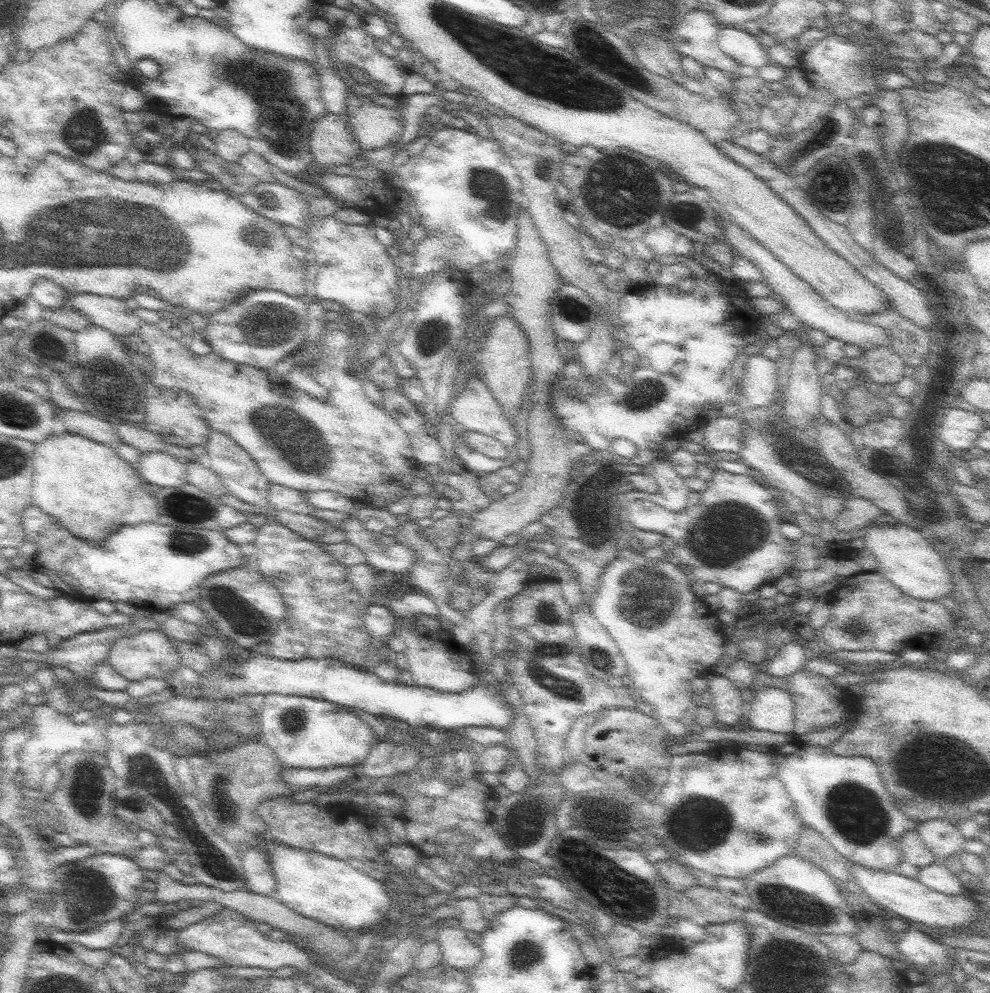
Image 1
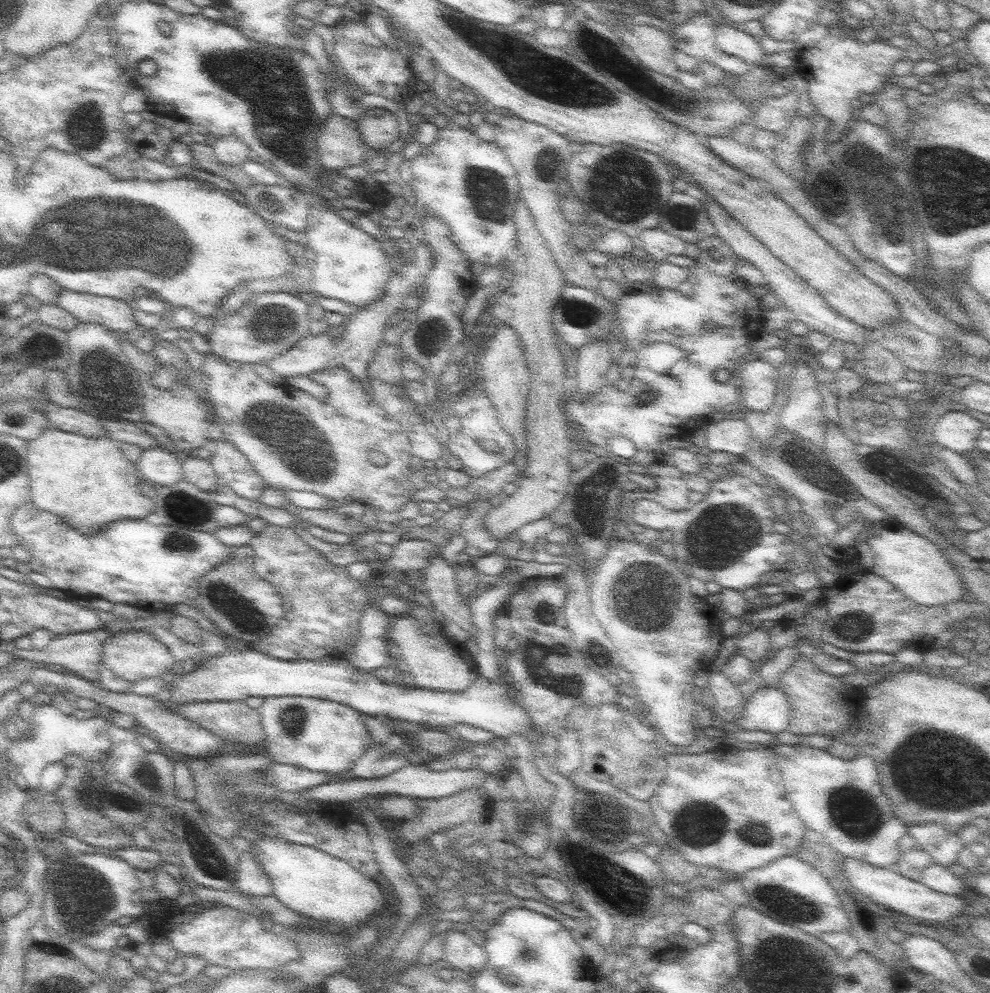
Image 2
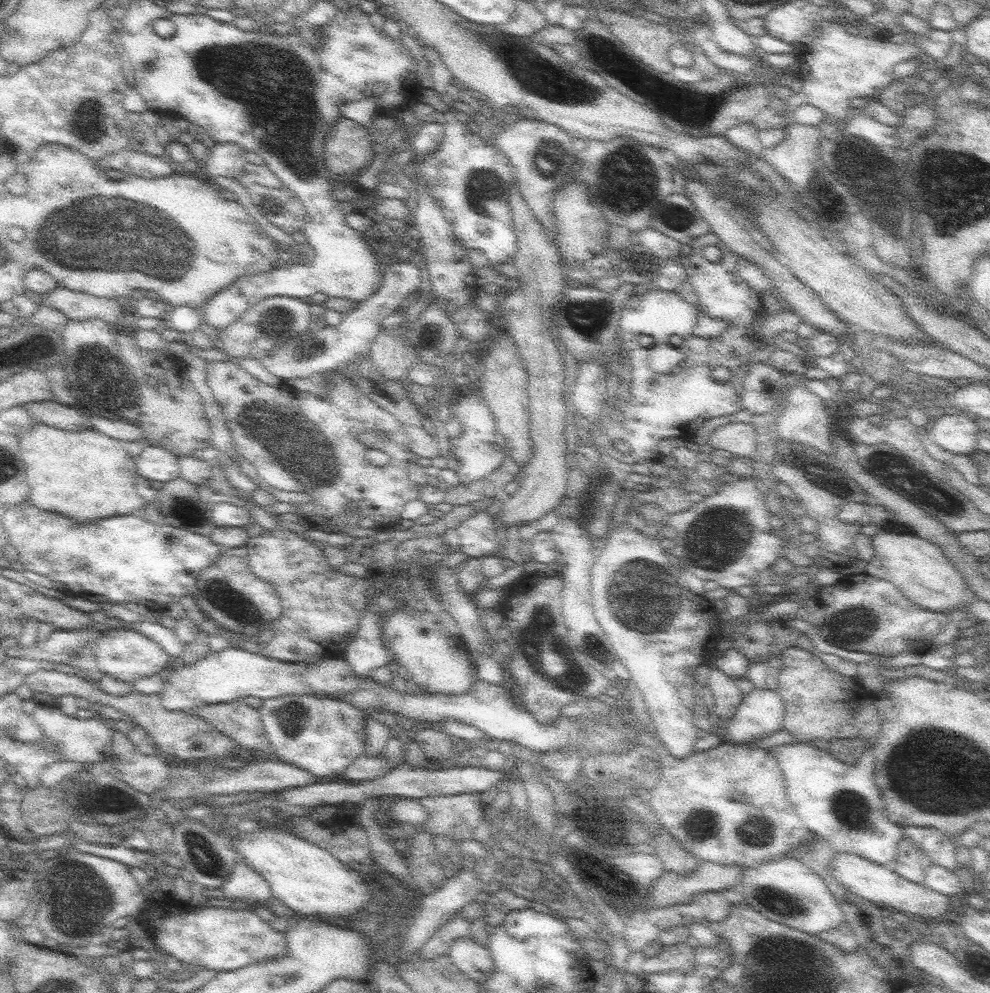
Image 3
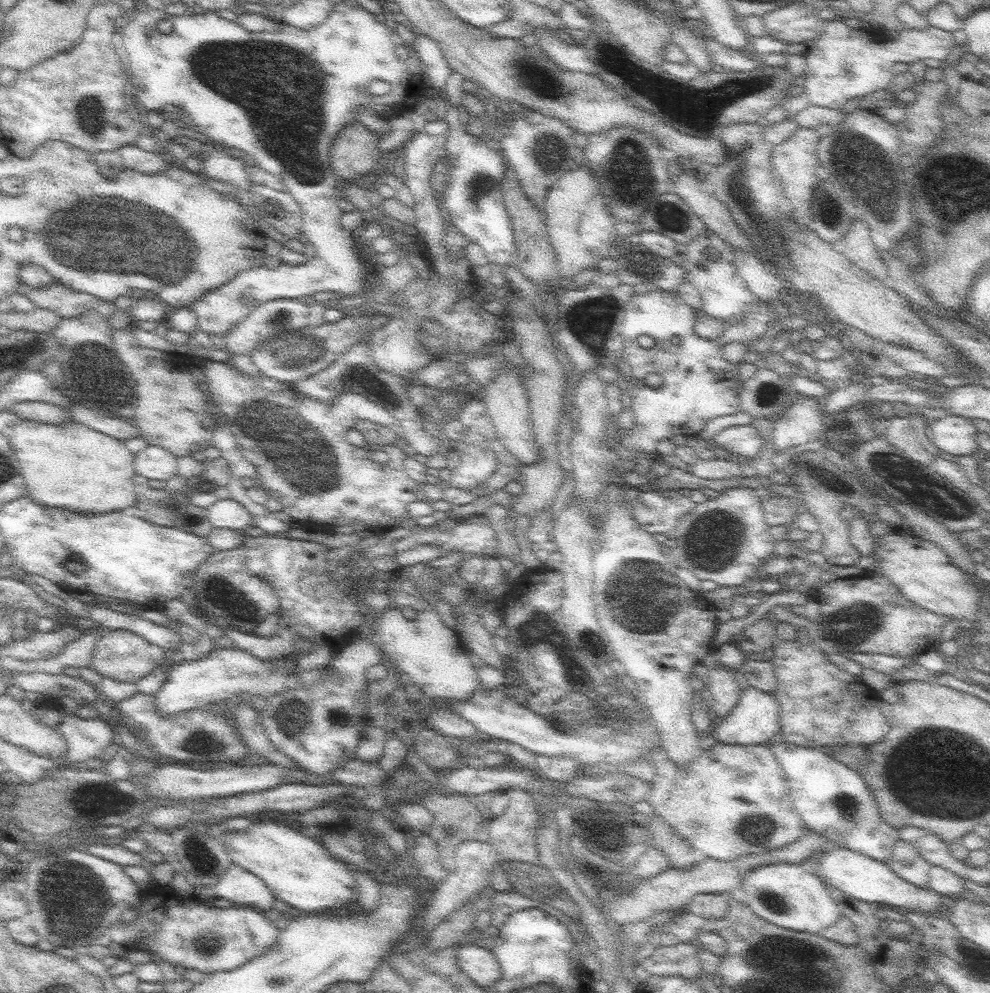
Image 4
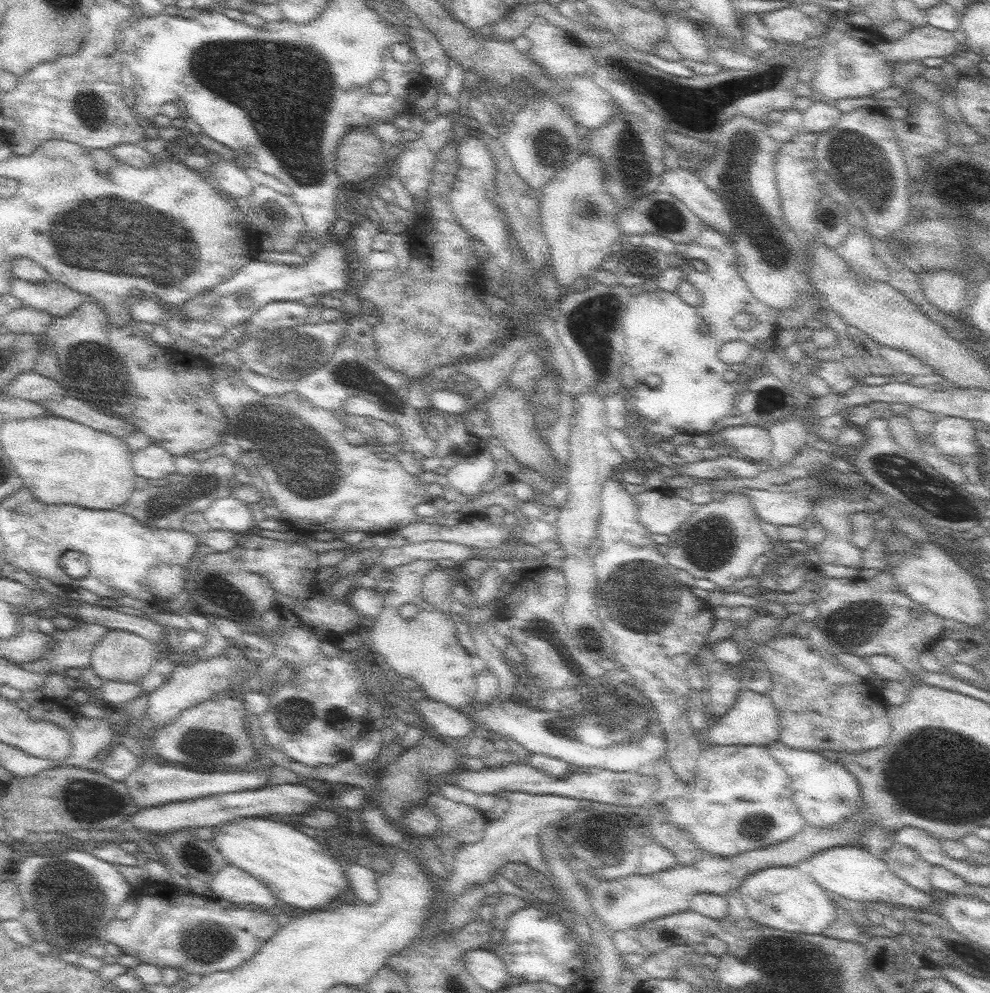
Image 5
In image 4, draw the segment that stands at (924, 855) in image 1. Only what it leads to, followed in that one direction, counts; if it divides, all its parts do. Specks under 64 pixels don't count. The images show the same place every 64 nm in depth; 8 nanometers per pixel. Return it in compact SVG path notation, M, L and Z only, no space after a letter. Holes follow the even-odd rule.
M897 840L897 844L893 846L893 856L887 864L897 876L901 876L901 880L917 888L929 888L929 870L933 868L933 864L927 862L913 844Z

